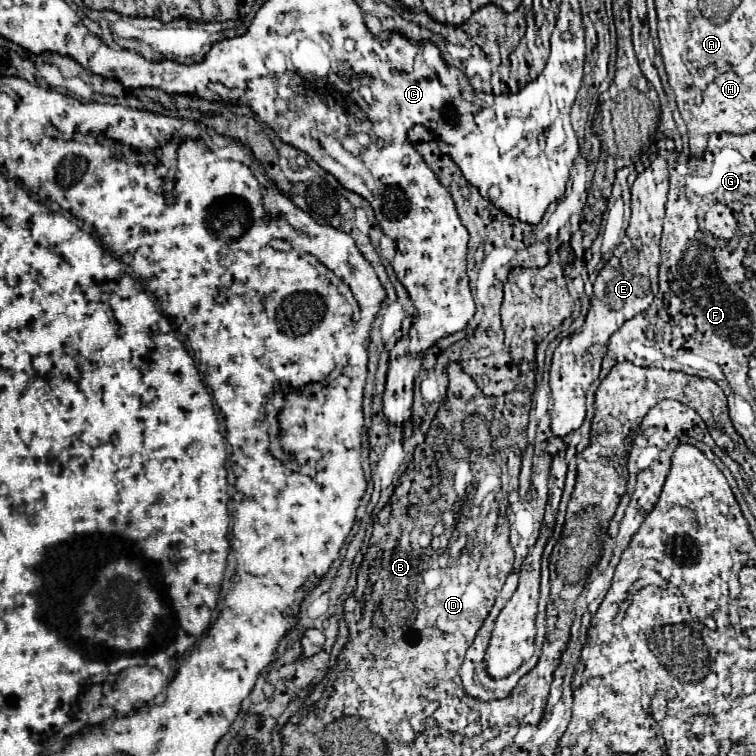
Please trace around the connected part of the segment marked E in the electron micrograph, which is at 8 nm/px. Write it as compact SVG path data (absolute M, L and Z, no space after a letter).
M657 156L649 168L645 168L631 186L631 220L623 242L615 248L611 260L599 272L593 288L591 308L579 334L563 338L553 354L551 364L551 432L555 436L567 436L577 430L585 420L585 392L599 376L601 360L607 352L607 342L625 320L647 310L653 302L653 280L659 272L659 236L665 216L669 188L669 168L663 156Z

